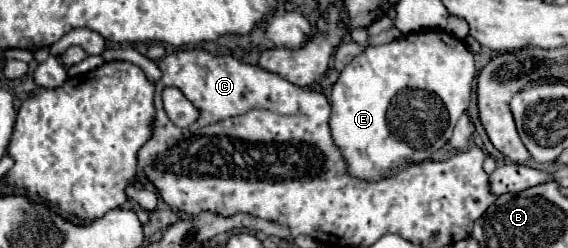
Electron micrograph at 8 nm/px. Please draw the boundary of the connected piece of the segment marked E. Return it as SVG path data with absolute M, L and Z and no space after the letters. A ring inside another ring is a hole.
M442 29L408 33L392 43L368 47L364 53L356 55L340 73L330 97L332 137L348 161L350 173L366 181L378 181L396 175L410 163L430 159L448 143L458 117L468 109L474 77L476 67L472 53L462 39ZM434 95L444 103L444 109L438 109Z

